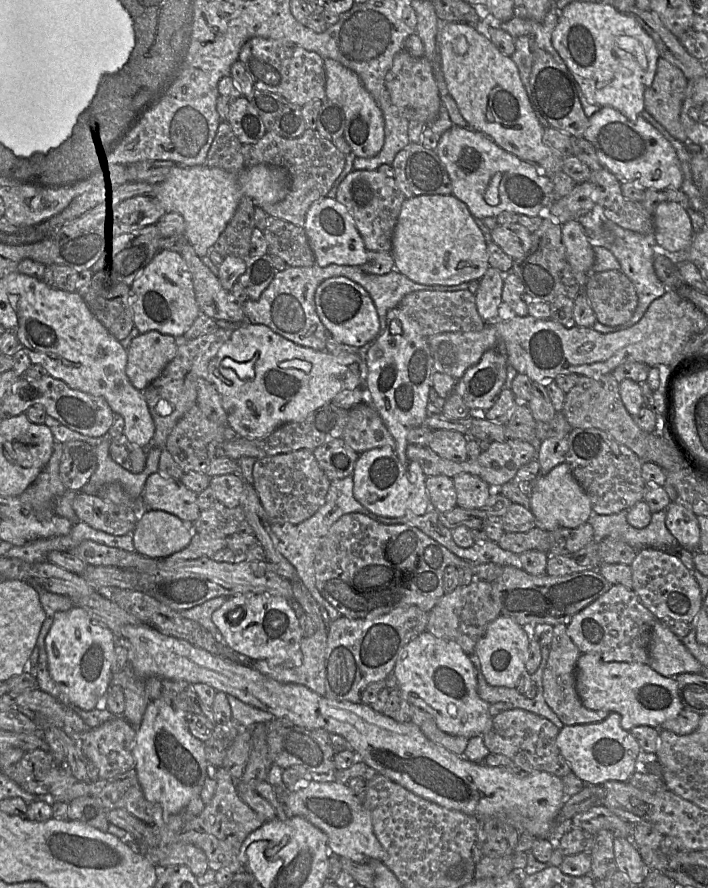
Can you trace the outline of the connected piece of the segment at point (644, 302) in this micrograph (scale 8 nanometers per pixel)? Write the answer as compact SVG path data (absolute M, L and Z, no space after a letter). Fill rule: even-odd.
M610 220L607 221L607 227L612 234L612 244L608 249L614 255L614 257L617 258L617 261L619 263L619 270L633 284L637 295L637 307L630 320L620 326L608 327L599 322L596 322L593 325L592 329L604 334L627 329L636 324L643 317L649 305L655 299L665 294L667 291L666 287L656 276L653 267L653 260L655 256L660 255L660 252L666 252L665 250L661 250L658 247L654 232L649 234L640 234L631 230L624 229L617 224L611 222Z

